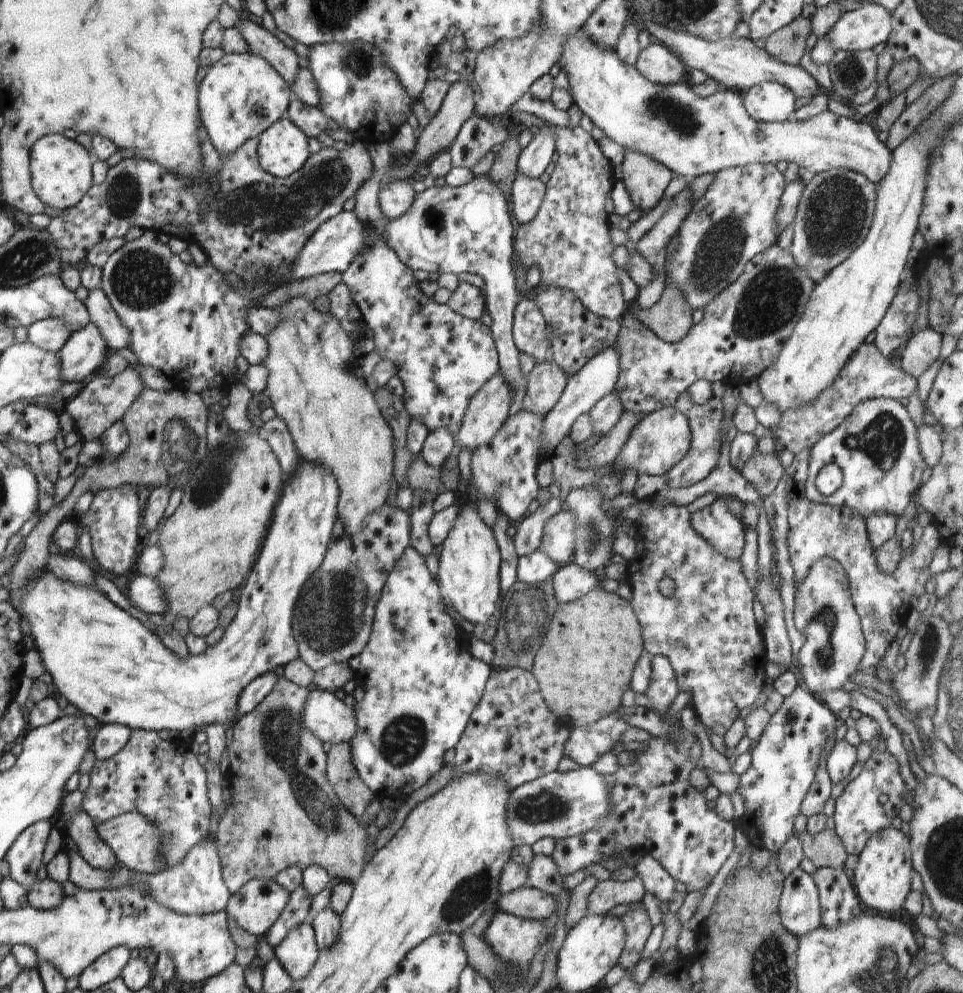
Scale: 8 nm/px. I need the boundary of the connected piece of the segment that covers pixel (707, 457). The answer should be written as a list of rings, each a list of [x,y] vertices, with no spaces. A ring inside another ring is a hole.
[[[712,397],[706,404],[692,405],[688,410],[691,445],[688,452],[664,476],[667,488],[684,488],[704,480],[715,468],[719,459],[722,441],[721,428],[724,419],[722,399]]]

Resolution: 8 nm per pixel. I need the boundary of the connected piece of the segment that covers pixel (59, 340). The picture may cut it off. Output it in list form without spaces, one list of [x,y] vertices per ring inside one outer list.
[[[42,319],[27,326],[27,341],[41,349],[57,353],[72,334],[59,319]]]

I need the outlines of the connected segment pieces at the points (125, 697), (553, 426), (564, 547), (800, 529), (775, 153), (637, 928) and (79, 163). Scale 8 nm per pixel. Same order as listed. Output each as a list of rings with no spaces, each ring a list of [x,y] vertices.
[[[304,460],[297,466],[294,474],[286,478],[283,484],[283,489],[279,494],[278,502],[275,504],[273,510],[272,522],[267,528],[252,570],[250,570],[244,583],[236,592],[238,606],[234,620],[232,620],[228,628],[225,628],[220,642],[217,642],[211,647],[207,646],[198,656],[189,654],[189,657],[184,660],[180,660],[174,653],[171,653],[170,650],[162,644],[159,636],[153,634],[136,618],[133,618],[128,612],[122,610],[117,603],[114,603],[100,590],[96,588],[92,590],[92,588],[88,588],[86,585],[77,585],[76,583],[70,582],[68,579],[62,580],[48,570],[36,575],[25,586],[25,591],[19,596],[21,599],[19,609],[18,607],[14,608],[16,608],[17,612],[22,615],[22,618],[28,620],[28,624],[30,624],[30,636],[34,639],[34,644],[42,659],[42,664],[46,670],[46,679],[56,684],[56,688],[58,688],[61,696],[64,696],[70,704],[76,706],[79,714],[90,714],[90,716],[94,716],[101,725],[105,725],[106,723],[118,723],[129,726],[132,730],[144,729],[158,733],[160,730],[178,730],[178,732],[182,732],[182,730],[192,730],[196,732],[198,728],[205,728],[208,723],[220,723],[223,725],[225,722],[230,721],[234,723],[238,720],[235,718],[237,700],[239,694],[244,690],[244,687],[250,684],[254,679],[257,679],[260,675],[270,671],[280,671],[281,668],[286,666],[290,661],[299,658],[299,650],[291,633],[292,613],[299,592],[308,580],[308,577],[321,565],[322,559],[325,557],[327,551],[328,543],[334,539],[332,528],[338,517],[337,502],[339,494],[338,483],[327,466],[324,466],[322,463],[318,464]]]
[[[617,344],[609,346],[606,350],[599,352],[596,356],[590,358],[578,372],[568,379],[556,406],[541,418],[543,430],[543,441],[547,444],[544,447],[546,452],[552,452],[553,448],[570,433],[572,424],[580,414],[590,412],[590,409],[607,394],[615,389],[618,377],[620,376],[619,350]]]
[[[565,507],[550,517],[544,525],[538,550],[559,567],[572,561],[575,543],[575,517]]]
[[[804,496],[792,500],[787,511],[787,547],[797,584],[804,580],[808,569],[820,557],[830,557],[841,562],[848,575],[853,605],[860,617],[865,638],[865,651],[859,660],[857,670],[876,667],[888,652],[890,644],[896,640],[898,630],[905,625],[912,609],[910,600],[914,596],[918,598],[924,594],[924,588],[929,587],[929,564],[934,551],[942,543],[937,527],[932,522],[924,527],[920,541],[904,551],[896,572],[886,574],[877,567],[875,551],[867,535],[865,518],[860,513],[852,509],[845,511],[842,507],[810,502]]]
[[[581,30],[565,42],[558,63],[569,76],[569,91],[573,102],[606,137],[625,149],[638,151],[657,160],[674,175],[682,174],[688,180],[703,174],[717,173],[725,168],[746,166],[748,163],[775,164],[779,160],[786,160],[806,168],[808,176],[832,168],[848,169],[863,174],[878,186],[892,164],[892,151],[880,142],[874,128],[866,123],[836,115],[829,110],[805,121],[799,121],[790,114],[784,122],[758,122],[746,112],[739,92],[720,87],[710,96],[702,98],[693,91],[690,82],[654,84],[644,78],[635,66],[626,66],[615,51],[602,49],[586,39]]]
[[[632,903],[630,910],[620,917],[625,926],[625,945],[619,958],[619,964],[632,969],[641,960],[640,955],[653,926],[646,910],[639,903]]]
[[[50,133],[39,138],[30,151],[29,169],[31,185],[45,206],[69,209],[80,204],[82,197],[92,188],[92,160],[86,149],[65,135]]]

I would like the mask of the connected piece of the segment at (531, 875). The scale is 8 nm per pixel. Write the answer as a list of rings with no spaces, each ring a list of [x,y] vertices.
[[[534,855],[527,869],[527,882],[531,887],[552,896],[558,896],[566,890],[556,863],[550,857]]]

